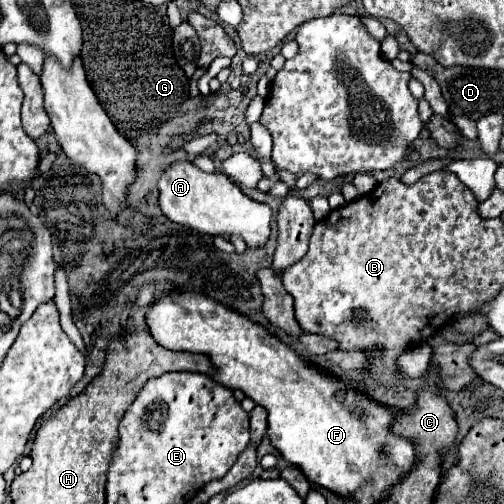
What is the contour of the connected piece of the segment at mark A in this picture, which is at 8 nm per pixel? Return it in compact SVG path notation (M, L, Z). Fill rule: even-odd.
M176 160L158 180L158 204L162 214L202 234L240 234L250 248L260 248L270 238L272 210L268 204L250 200L222 172L204 172L188 160Z

